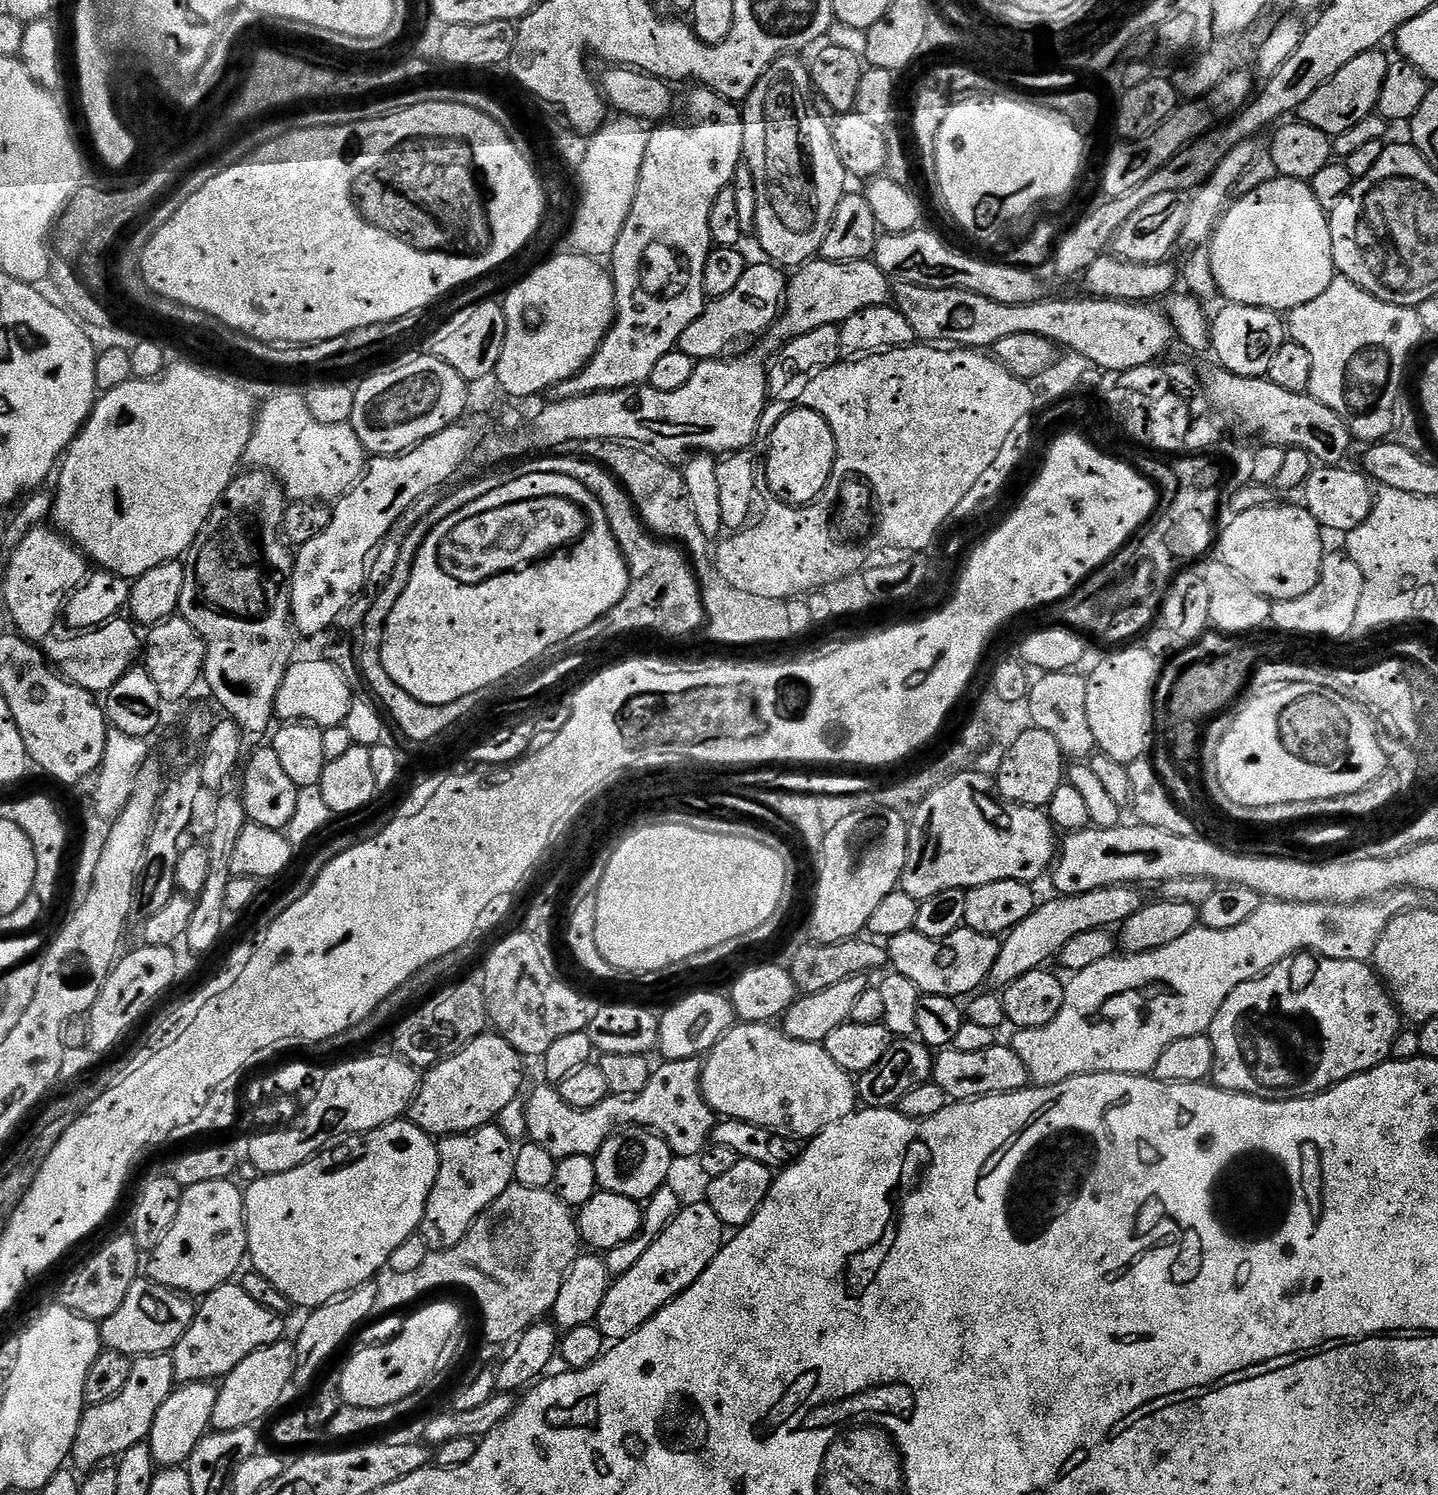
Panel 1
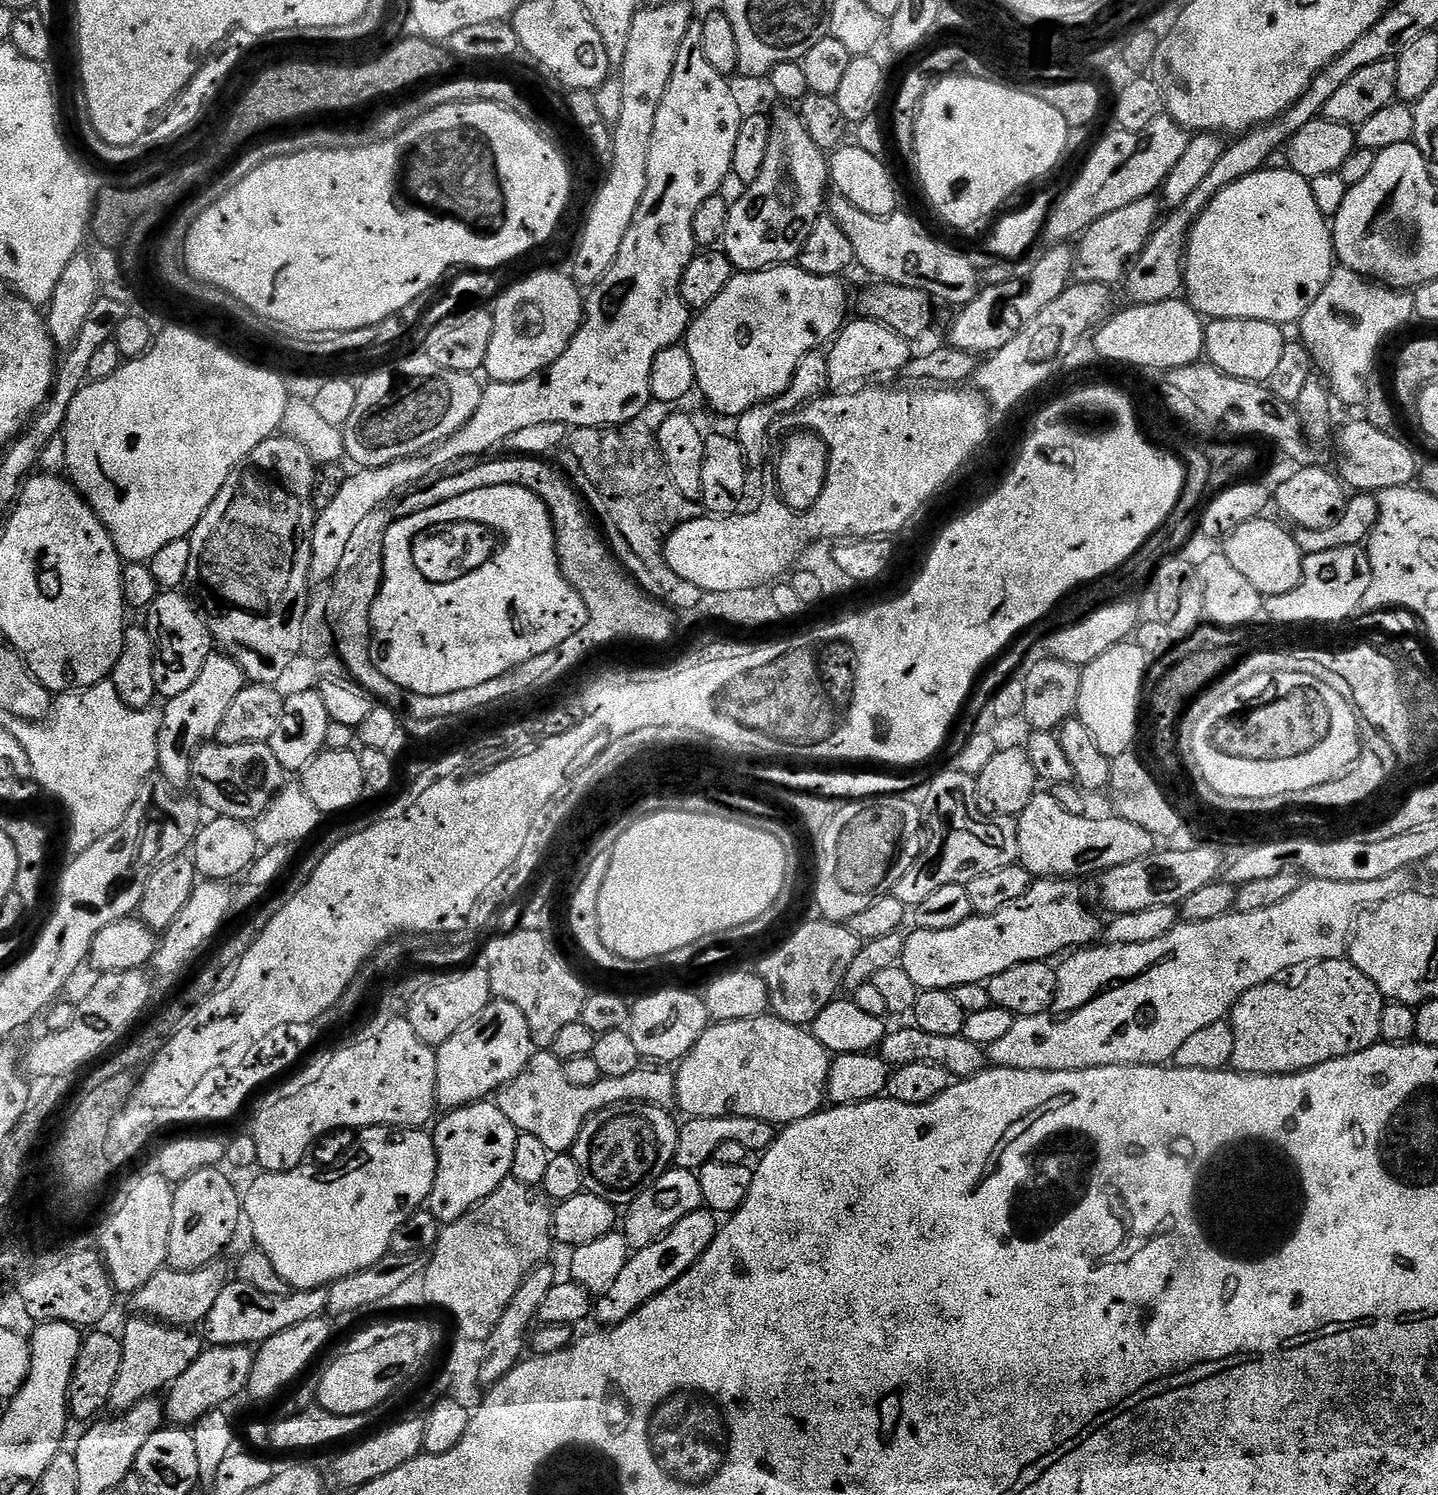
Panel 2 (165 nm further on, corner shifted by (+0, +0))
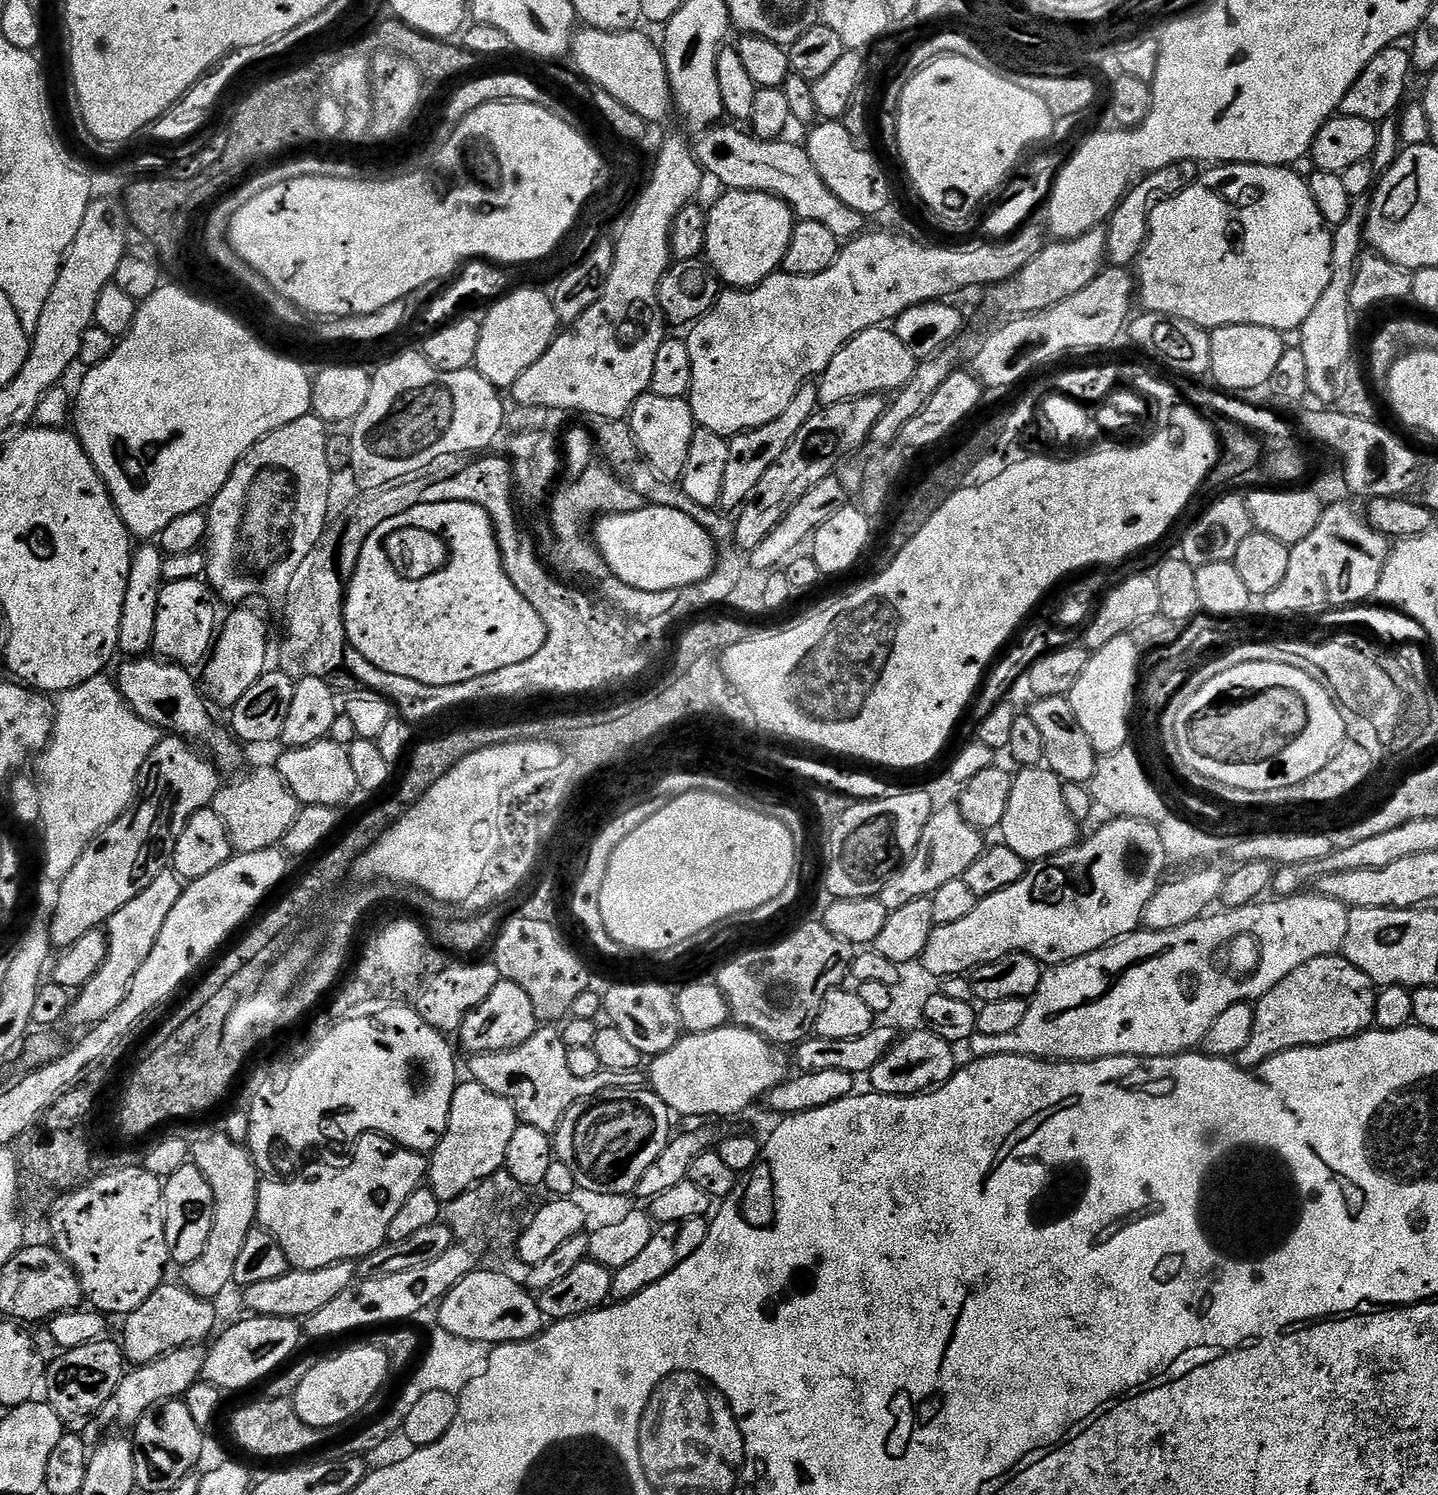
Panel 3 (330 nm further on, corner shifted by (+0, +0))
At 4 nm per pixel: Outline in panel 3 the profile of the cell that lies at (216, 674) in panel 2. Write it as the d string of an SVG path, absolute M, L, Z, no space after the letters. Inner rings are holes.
M236 606L228 617L223 617L222 627L210 649L210 659L203 665L202 684L207 695L212 695L213 705L221 704L224 710L230 710L264 676L268 664L268 624L256 606ZM212 660L212 661L211 661ZM209 663L209 664L208 664ZM208 664L208 665L207 665ZM268 664L268 665L267 665ZM205 684L205 685L204 685Z

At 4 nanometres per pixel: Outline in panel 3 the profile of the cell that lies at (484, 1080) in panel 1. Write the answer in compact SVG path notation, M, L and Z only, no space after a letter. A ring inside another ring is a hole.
M501 980L482 1006L475 1008L462 1022L458 1039L462 1047L472 1056L481 1056L487 1052L508 1052L526 1042L536 1032L538 1021L534 1014L534 1002L526 995L526 990L509 980Z

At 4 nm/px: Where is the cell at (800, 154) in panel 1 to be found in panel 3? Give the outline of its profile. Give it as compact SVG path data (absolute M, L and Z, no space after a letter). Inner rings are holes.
M729 191L713 208L707 209L708 229L706 230L706 246L704 256L713 272L725 285L736 290L754 288L771 276L783 265L784 255L790 246L790 238L794 227L792 207L784 200L765 192Z

